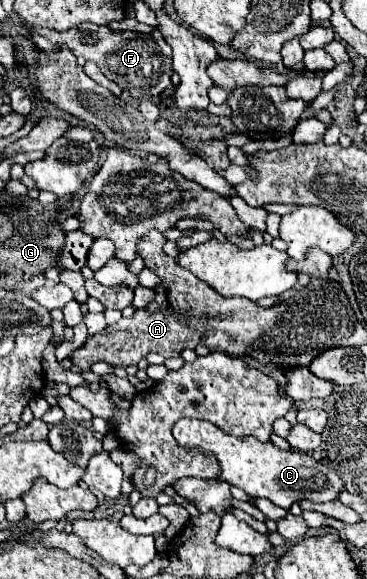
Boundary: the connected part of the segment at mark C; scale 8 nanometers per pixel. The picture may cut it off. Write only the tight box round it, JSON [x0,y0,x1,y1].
[174,419,344,509]

